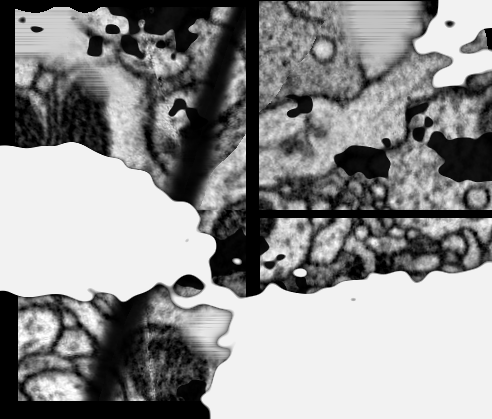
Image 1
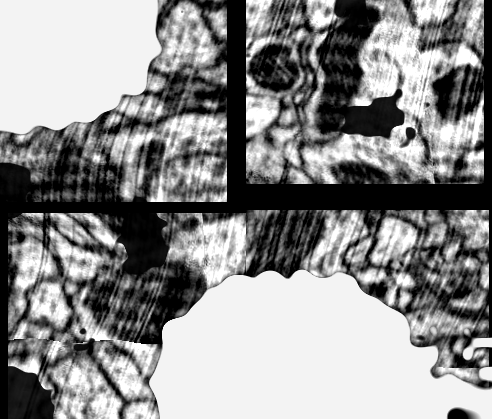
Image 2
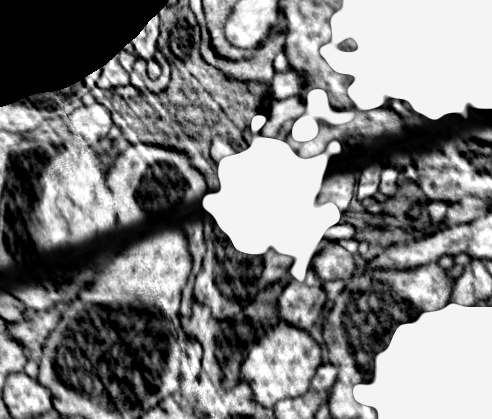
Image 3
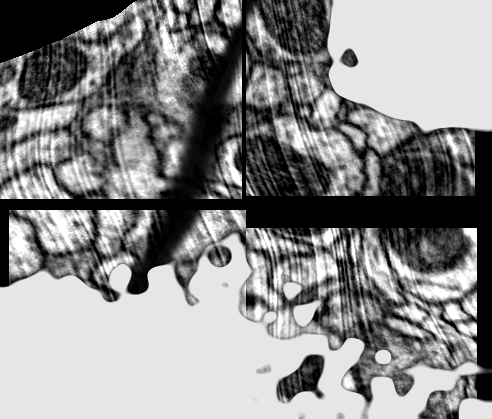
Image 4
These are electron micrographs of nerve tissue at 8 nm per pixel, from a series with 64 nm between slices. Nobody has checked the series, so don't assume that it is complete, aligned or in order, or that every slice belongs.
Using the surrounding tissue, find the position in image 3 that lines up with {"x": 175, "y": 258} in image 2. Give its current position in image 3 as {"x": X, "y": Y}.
{"x": 120, "y": 291}

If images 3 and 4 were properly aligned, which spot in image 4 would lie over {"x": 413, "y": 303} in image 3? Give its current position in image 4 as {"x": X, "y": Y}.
{"x": 319, "y": 1}

